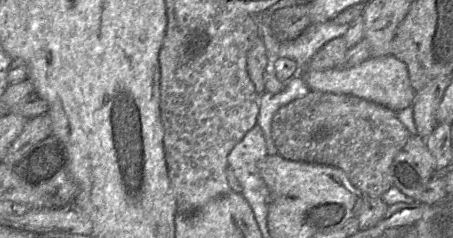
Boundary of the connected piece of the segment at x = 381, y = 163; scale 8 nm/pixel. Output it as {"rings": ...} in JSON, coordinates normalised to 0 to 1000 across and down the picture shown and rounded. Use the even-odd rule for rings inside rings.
{"rings":[[[682,382],[680,395],[667,412],[651,416],[636,437],[616,454],[605,479],[598,513],[598,576],[607,605],[614,647],[642,676],[671,676],[682,685],[717,689],[724,697],[737,697],[755,710],[768,744],[773,769],[788,790],[804,824],[812,828],[839,828],[850,803],[865,786],[865,735],[863,689],[874,647],[896,605],[905,563],[892,525],[876,500],[874,471],[830,437],[806,416],[766,399],[766,395],[740,395],[711,382]]]}

